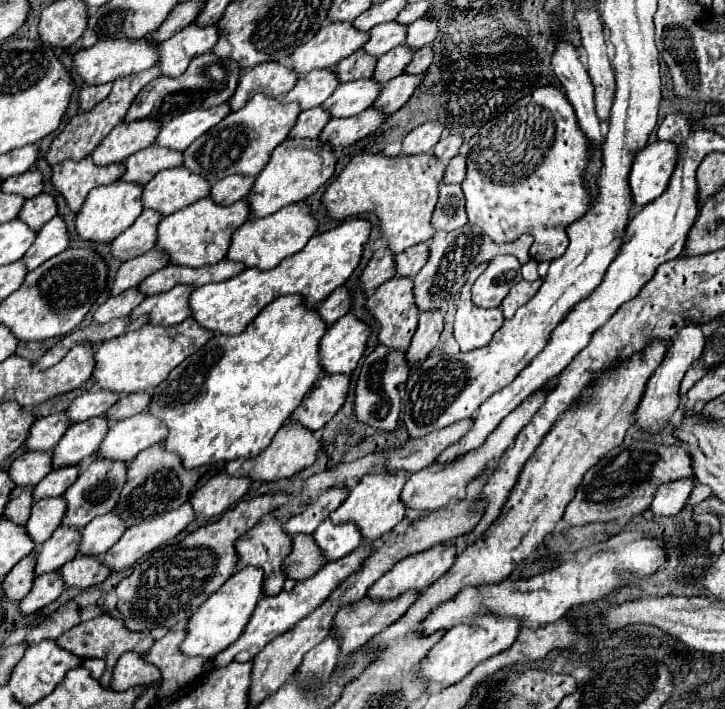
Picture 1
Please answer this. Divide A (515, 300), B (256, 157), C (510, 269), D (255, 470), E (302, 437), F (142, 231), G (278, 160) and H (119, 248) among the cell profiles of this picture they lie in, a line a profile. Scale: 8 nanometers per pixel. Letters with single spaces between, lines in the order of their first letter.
A
B
C
D E
F H
G

